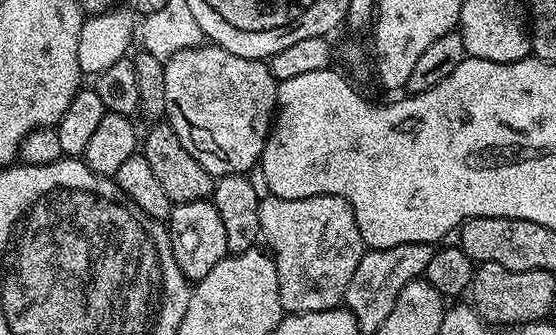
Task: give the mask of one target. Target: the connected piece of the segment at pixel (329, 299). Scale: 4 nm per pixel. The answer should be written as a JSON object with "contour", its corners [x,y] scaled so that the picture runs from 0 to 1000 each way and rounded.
{"contour":[[[482,582],[466,600],[466,687],[498,794],[511,934],[568,931],[617,907],[628,830],[635,830],[635,806],[642,806],[656,749],[642,651],[621,591],[558,585],[514,597]]]}

